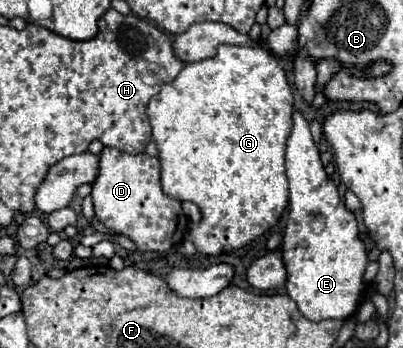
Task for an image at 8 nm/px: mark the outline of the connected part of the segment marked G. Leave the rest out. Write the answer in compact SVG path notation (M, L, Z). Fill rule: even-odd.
M219 46L217 48L217 56L215 58L207 58L207 60L199 60L199 62L191 62L185 64L183 70L179 72L179 76L165 84L161 88L159 94L155 94L149 100L147 106L147 116L149 116L149 124L153 128L153 140L159 148L159 160L161 160L161 184L163 184L163 192L177 198L177 200L191 200L193 204L199 206L203 218L197 224L191 227L187 238L195 244L199 254L207 254L207 256L218 256L229 250L237 250L243 248L245 244L253 242L257 236L261 236L265 230L269 230L271 226L275 226L283 214L283 210L287 208L289 202L289 186L287 186L287 176L285 176L285 142L291 134L293 128L293 94L287 82L287 76L281 68L281 64L263 48L245 48L245 46Z

